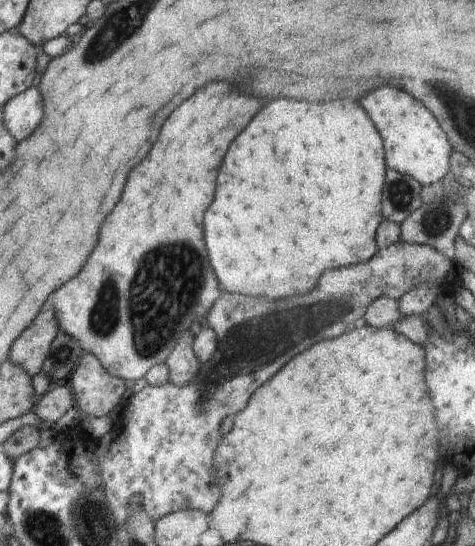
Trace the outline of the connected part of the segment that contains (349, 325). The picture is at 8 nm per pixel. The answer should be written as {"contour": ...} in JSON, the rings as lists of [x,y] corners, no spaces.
{"contour":[[[401,239],[391,244],[389,247],[378,248],[377,253],[366,263],[354,264],[351,267],[340,267],[340,269],[328,269],[322,273],[320,277],[320,283],[316,287],[318,293],[312,291],[312,295],[298,295],[298,297],[288,297],[288,299],[278,299],[278,301],[270,301],[270,299],[252,299],[252,297],[244,297],[244,295],[236,295],[236,293],[222,293],[218,297],[214,304],[210,307],[207,312],[208,323],[210,328],[214,331],[216,337],[216,350],[214,351],[213,357],[209,359],[207,363],[201,365],[198,369],[198,374],[189,382],[186,386],[178,386],[174,383],[167,382],[160,386],[146,385],[142,391],[134,393],[128,403],[122,406],[123,408],[119,411],[119,418],[114,423],[114,430],[118,433],[118,437],[114,437],[110,441],[110,447],[108,447],[108,453],[100,460],[99,467],[101,468],[101,482],[104,486],[103,495],[105,496],[107,505],[110,507],[111,515],[113,519],[116,520],[120,527],[123,527],[123,523],[131,519],[133,513],[133,507],[131,504],[134,501],[135,496],[140,496],[142,503],[141,507],[144,512],[156,523],[158,519],[161,519],[164,515],[170,514],[174,511],[179,510],[199,510],[206,515],[214,510],[214,507],[219,501],[219,490],[217,486],[213,483],[213,465],[212,465],[212,453],[214,449],[218,446],[219,440],[222,437],[220,431],[220,424],[222,420],[228,415],[235,415],[239,413],[242,409],[246,408],[248,404],[250,395],[256,387],[260,387],[264,381],[268,381],[276,371],[280,371],[280,367],[294,355],[298,355],[300,351],[312,347],[316,341],[320,339],[330,339],[330,335],[342,335],[342,333],[351,331],[356,325],[358,319],[363,318],[366,309],[373,303],[377,298],[385,296],[394,300],[400,300],[408,291],[412,288],[418,286],[419,284],[432,284],[439,288],[439,293],[442,295],[444,290],[442,289],[448,283],[446,279],[446,273],[452,267],[454,267],[455,261],[447,259],[444,255],[435,251],[432,247],[426,246],[425,244],[411,244]]]}

